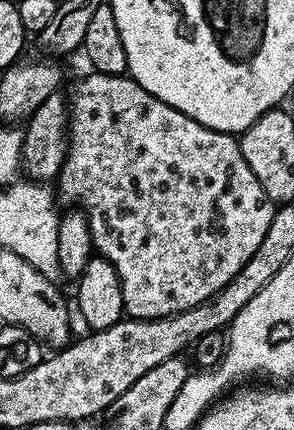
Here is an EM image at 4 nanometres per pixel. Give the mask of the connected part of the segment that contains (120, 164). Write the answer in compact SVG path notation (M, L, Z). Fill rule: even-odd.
M89 72L86 78L81 78L74 84L73 91L68 91L67 102L71 107L69 151L65 163L61 166L61 172L55 179L55 190L62 203L69 202L65 204L85 211L87 224L91 228L94 251L112 264L121 281L125 314L131 318L170 318L172 314L190 310L215 297L244 268L247 260L251 260L251 255L255 248L259 248L267 227L271 225L271 216L275 209L275 204L269 199L267 192L263 192L263 184L255 180L255 172L251 172L247 160L243 160L240 141L234 135L212 130L191 120L191 116L151 96L147 88L143 88L135 79L125 74Z

